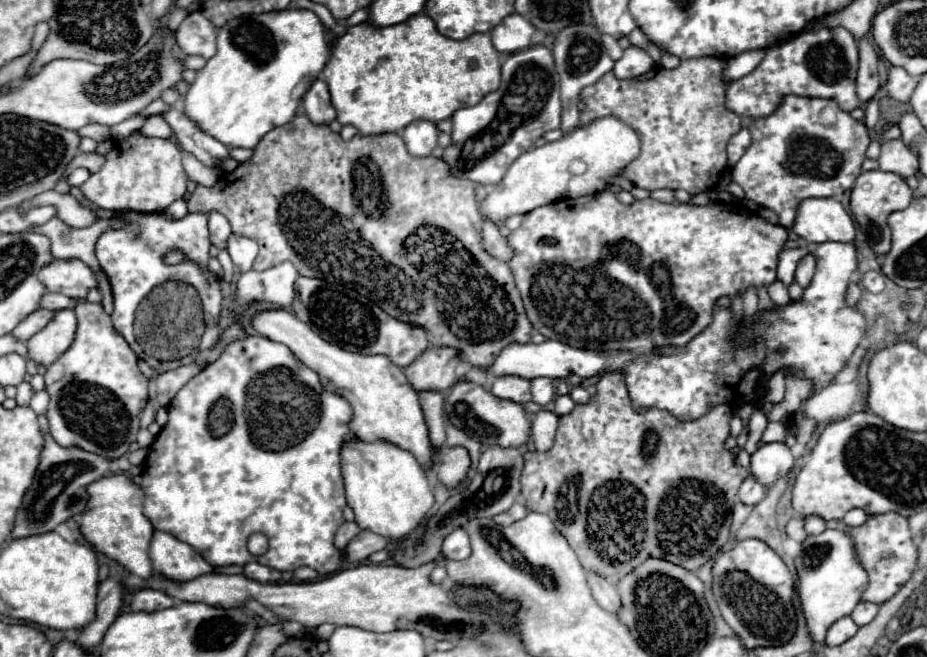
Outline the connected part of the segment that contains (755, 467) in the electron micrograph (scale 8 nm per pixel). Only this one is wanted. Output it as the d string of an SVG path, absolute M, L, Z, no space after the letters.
M783 442L765 444L751 454L751 476L763 486L775 484L779 478L787 476L791 468L793 454Z

